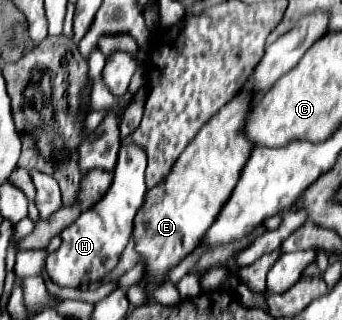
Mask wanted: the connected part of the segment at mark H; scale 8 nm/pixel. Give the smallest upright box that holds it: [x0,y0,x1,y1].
[47,145,147,287]

